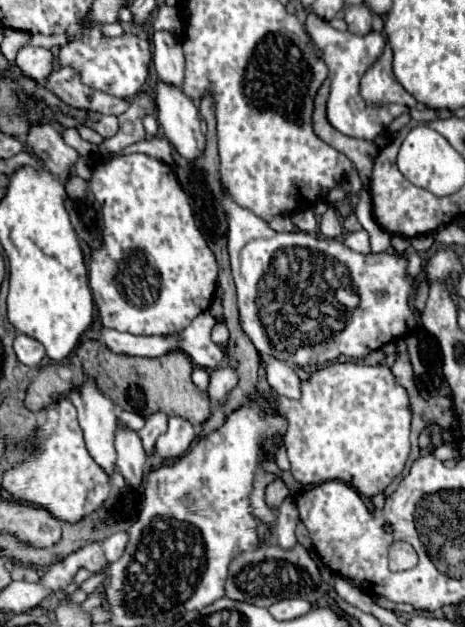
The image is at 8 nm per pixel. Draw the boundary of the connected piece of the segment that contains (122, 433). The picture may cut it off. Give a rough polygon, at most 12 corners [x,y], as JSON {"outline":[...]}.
{"outline":[[117,422],[119,472],[137,488],[145,472],[137,432]]}

